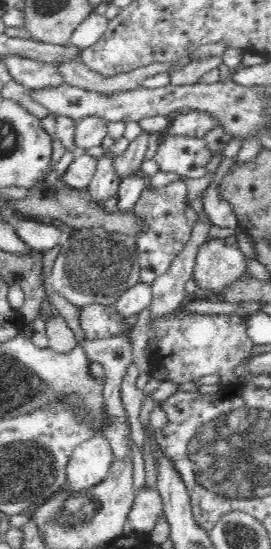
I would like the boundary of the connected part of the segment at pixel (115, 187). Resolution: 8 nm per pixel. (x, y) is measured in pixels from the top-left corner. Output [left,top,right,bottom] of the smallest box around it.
[88,153,120,205]

